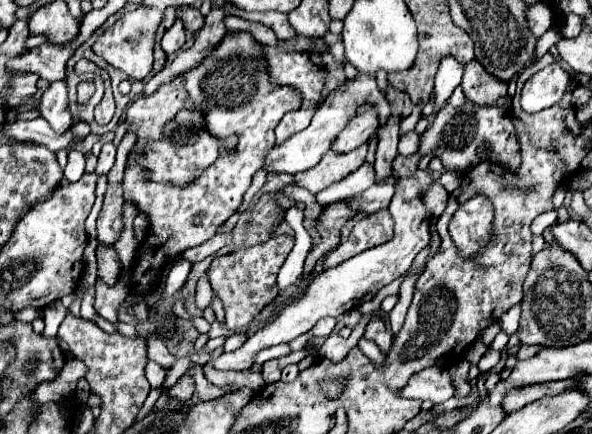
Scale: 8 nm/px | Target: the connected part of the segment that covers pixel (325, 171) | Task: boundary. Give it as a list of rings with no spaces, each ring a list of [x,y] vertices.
[[[368,143],[360,145],[358,149],[352,149],[350,153],[332,153],[330,149],[320,159],[318,165],[302,173],[296,173],[294,183],[298,183],[300,187],[306,187],[312,195],[316,195],[318,191],[326,189],[334,181],[340,181],[348,173],[356,171],[366,161],[366,151],[368,151]]]

